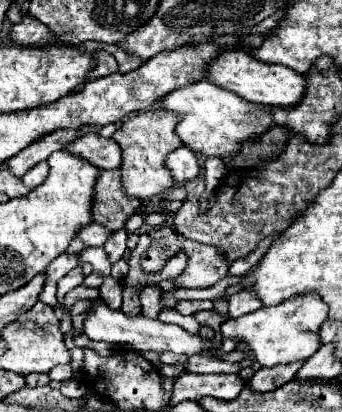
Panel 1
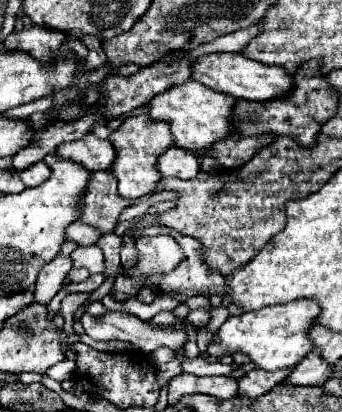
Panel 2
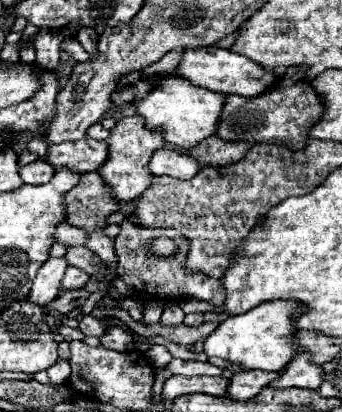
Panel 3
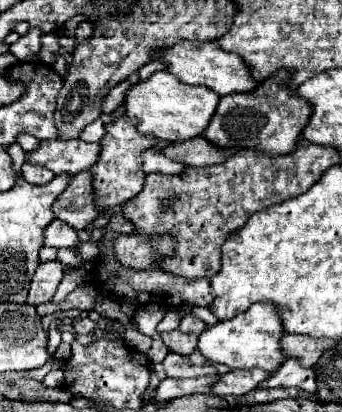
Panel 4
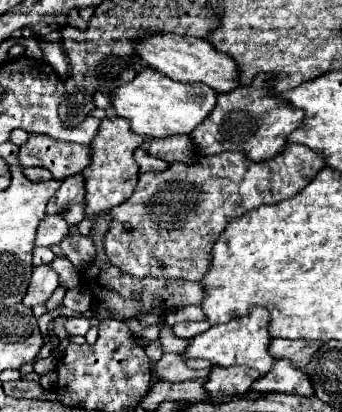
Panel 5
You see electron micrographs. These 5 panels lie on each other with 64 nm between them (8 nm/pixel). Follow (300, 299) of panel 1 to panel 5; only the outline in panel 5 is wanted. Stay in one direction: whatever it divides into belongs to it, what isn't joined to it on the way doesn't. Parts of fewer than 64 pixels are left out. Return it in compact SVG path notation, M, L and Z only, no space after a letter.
M252 308L252 312L248 316L236 318L228 324L216 326L216 328L208 328L206 332L190 338L190 344L186 346L186 350L180 354L182 360L192 360L192 358L204 358L210 360L214 366L248 366L248 368L256 368L260 374L268 372L268 368L272 368L274 358L268 356L268 314L264 312L264 308Z

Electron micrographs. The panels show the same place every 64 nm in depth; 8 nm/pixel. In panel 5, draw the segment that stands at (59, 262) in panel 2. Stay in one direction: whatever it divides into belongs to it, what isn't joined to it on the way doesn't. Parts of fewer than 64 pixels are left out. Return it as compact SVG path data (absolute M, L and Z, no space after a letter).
M40 266L32 270L32 278L30 278L30 286L28 292L22 300L24 306L36 306L36 304L46 304L48 298L54 294L54 290L58 288L58 276L50 266Z

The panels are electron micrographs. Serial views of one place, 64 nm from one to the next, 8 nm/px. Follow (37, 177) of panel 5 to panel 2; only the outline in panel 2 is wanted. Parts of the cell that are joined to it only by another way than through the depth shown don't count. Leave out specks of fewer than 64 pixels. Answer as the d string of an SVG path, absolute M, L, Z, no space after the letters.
M36 162L30 168L20 170L18 174L20 174L20 178L22 178L22 182L26 186L40 186L42 182L46 182L50 178L52 170L50 170L50 166L46 162Z

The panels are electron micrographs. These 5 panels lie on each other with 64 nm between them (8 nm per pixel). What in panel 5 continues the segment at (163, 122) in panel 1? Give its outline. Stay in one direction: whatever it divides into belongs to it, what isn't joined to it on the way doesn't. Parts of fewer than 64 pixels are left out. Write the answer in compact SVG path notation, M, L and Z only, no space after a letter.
M104 118L100 122L98 134L90 142L90 164L82 170L86 182L86 216L108 212L132 196L138 180L138 168L132 160L132 152L144 140L144 136L138 136L128 128L128 120L124 118Z

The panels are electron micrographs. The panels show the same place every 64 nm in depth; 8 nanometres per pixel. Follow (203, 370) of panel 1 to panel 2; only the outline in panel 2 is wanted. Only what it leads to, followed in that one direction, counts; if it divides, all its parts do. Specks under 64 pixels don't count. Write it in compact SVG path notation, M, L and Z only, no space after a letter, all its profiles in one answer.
M186 358L182 360L182 372L194 376L222 376L230 374L234 368L224 362L208 362L204 358Z

